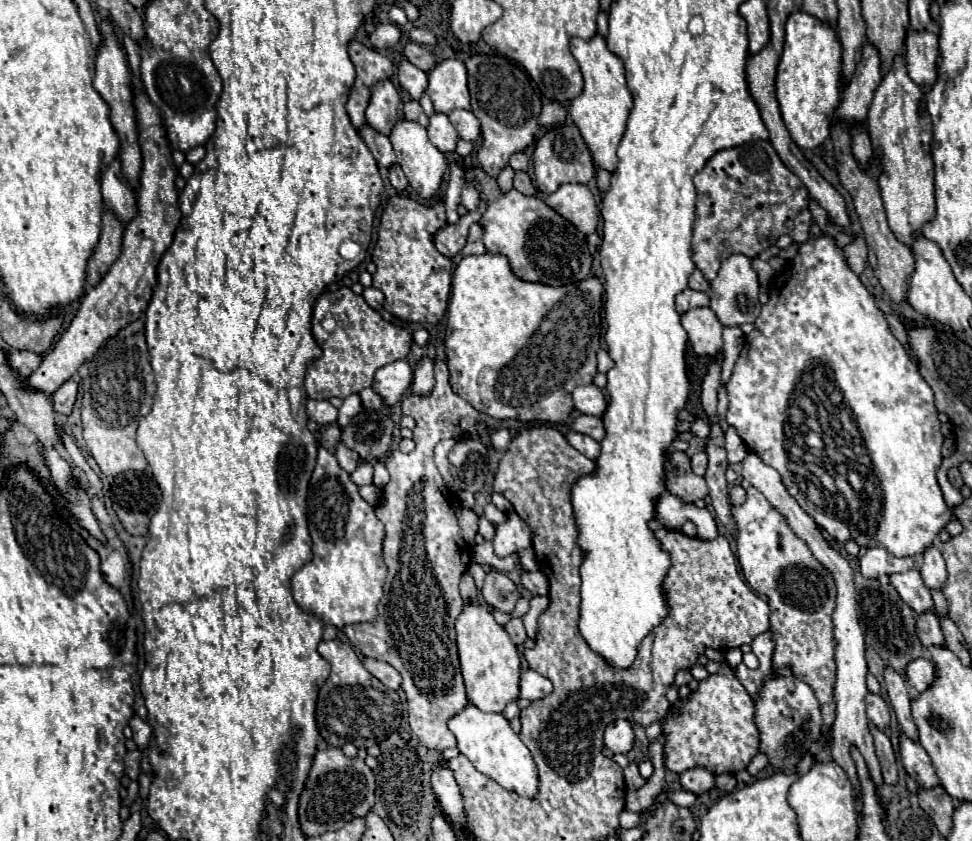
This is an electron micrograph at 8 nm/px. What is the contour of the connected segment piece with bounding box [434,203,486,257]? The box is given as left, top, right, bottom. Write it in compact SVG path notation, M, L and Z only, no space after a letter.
M480 203L480 207L464 217L460 217L456 223L452 225L444 225L442 229L438 229L434 233L434 245L436 249L446 255L446 257L454 257L466 243L468 237L468 229L472 223L476 223L480 219L480 213L486 209L486 203Z

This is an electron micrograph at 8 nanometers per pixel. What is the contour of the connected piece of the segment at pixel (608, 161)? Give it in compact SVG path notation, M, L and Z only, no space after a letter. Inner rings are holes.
M596 35L590 41L574 37L570 41L570 49L576 61L580 63L584 75L584 91L570 103L568 113L576 123L576 127L580 129L584 143L590 149L596 169L606 169L612 173L616 171L618 165L616 147L624 135L626 119L632 109L632 93L624 79L624 65L614 53L608 51L606 39L602 35Z

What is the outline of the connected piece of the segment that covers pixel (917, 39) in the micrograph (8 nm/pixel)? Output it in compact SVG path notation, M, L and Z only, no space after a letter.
M908 31L906 35L906 61L908 61L908 75L914 83L932 87L938 77L938 37L930 31L916 33Z

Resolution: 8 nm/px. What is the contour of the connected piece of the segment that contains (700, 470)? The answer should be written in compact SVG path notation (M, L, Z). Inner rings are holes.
M700 451L700 453L696 453L692 459L692 471L696 473L696 475L704 475L706 473L706 465L708 465L708 457L706 457L706 451Z

